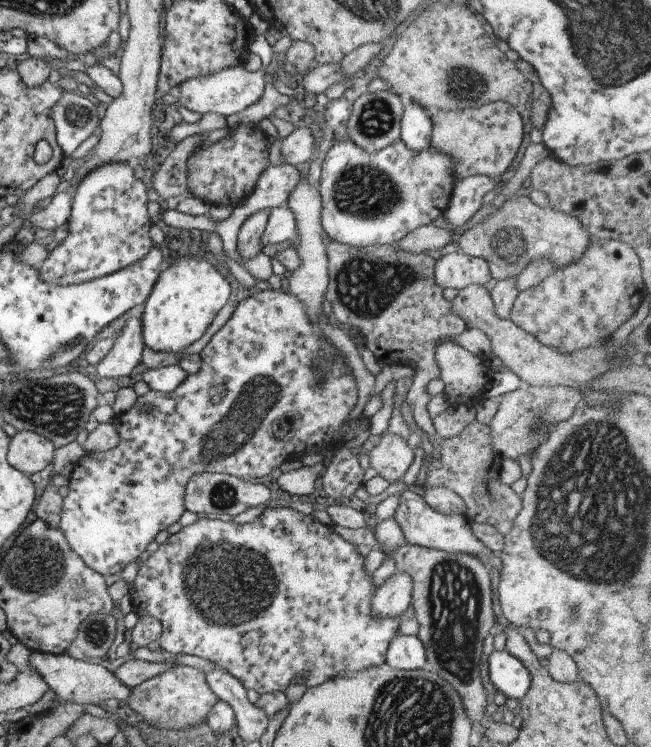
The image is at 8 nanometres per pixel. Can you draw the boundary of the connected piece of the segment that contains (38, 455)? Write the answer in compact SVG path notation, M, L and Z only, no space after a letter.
M20 430L8 439L6 461L24 475L30 475L53 461L54 449L53 443L40 434Z

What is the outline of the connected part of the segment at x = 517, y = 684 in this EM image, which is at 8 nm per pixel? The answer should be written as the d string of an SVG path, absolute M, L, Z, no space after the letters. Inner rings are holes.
M505 649L492 651L488 656L491 685L506 698L520 698L527 692L530 674L523 663Z

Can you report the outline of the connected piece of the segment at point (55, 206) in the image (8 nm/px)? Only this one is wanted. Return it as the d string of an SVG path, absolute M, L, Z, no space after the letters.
M61 186L52 196L51 202L41 212L32 212L27 220L31 226L44 229L63 229L70 213L73 188Z

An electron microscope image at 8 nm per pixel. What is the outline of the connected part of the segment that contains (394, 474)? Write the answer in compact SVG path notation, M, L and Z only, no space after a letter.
M385 431L380 437L379 444L367 452L370 466L387 484L403 483L403 476L411 464L414 451L395 434Z

